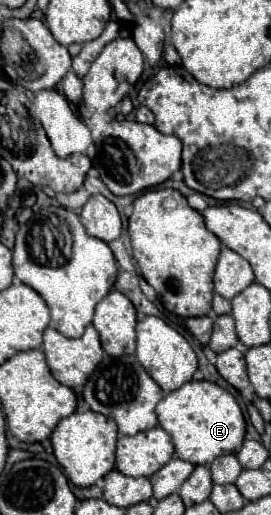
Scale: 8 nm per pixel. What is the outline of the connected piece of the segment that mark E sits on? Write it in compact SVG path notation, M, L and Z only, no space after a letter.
M189 380L181 388L165 394L155 408L161 428L165 428L175 444L175 454L191 464L211 464L213 458L237 452L243 446L247 420L235 396L209 380Z

